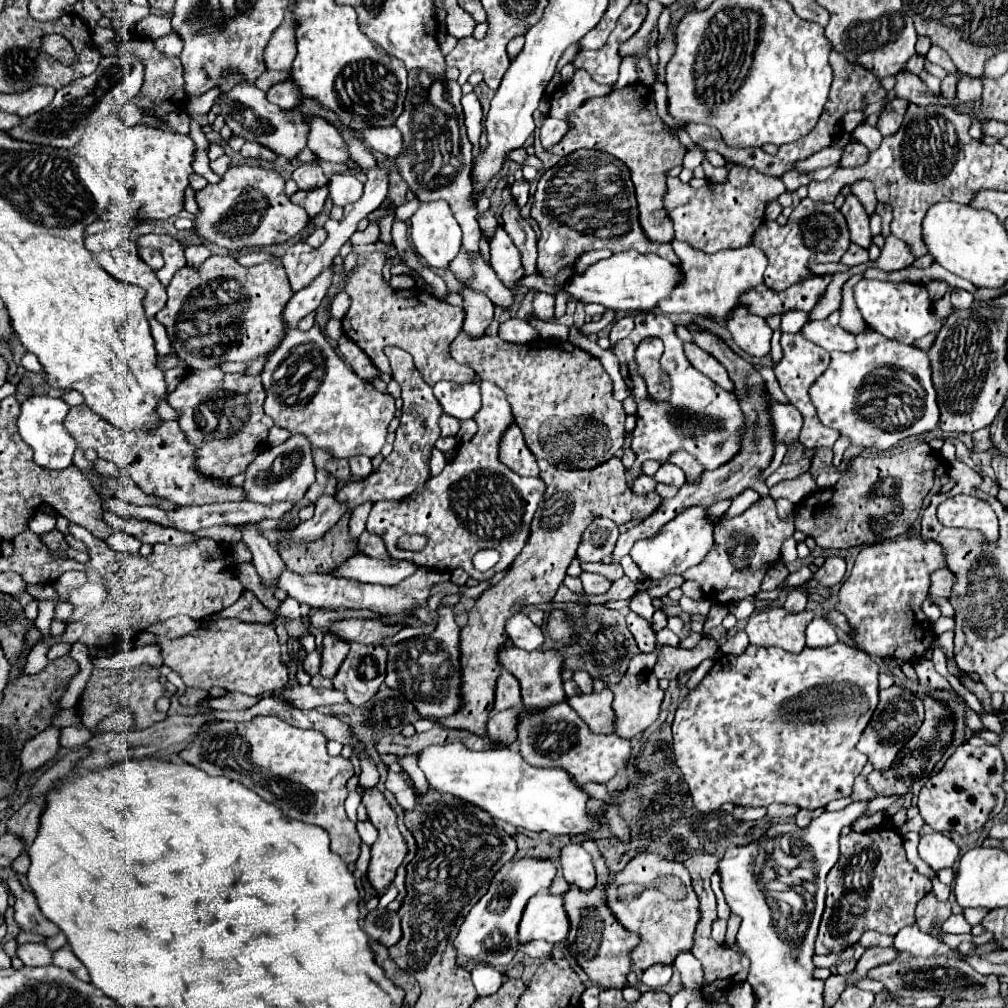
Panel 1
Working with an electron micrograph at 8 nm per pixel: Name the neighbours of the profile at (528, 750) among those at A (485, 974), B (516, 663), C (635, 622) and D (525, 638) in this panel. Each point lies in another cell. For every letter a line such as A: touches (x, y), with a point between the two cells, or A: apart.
A: apart
B: touches (543, 709)
C: apart
D: apart

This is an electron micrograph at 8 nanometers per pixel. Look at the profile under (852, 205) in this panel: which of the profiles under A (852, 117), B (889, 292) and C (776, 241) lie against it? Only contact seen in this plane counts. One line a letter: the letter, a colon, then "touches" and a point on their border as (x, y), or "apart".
A: apart
B: apart
C: touches (847, 225)

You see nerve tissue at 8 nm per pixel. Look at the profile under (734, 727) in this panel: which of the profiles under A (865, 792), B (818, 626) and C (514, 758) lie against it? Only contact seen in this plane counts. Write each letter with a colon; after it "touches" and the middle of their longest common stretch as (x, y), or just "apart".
A: touches (852, 785)
B: touches (821, 648)
C: apart

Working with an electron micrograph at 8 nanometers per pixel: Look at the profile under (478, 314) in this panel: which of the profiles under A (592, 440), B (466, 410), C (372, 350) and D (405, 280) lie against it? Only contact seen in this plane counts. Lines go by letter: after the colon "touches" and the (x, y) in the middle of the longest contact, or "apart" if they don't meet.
A: touches (472, 337)
B: apart
C: touches (464, 319)
D: apart

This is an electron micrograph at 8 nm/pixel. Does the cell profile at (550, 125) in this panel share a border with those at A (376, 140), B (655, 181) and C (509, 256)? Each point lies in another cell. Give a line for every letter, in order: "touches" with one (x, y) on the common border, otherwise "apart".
A: apart
B: touches (564, 136)
C: apart

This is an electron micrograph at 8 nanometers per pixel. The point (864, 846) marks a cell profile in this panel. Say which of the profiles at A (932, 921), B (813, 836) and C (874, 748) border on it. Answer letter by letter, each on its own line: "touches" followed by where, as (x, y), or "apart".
A: touches (915, 916)
B: touches (839, 853)
C: apart

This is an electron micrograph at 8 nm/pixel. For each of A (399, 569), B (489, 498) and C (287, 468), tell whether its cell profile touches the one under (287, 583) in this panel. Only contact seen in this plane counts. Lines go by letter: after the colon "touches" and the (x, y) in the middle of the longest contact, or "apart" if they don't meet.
A: touches (373, 583)
B: touches (433, 568)
C: apart

